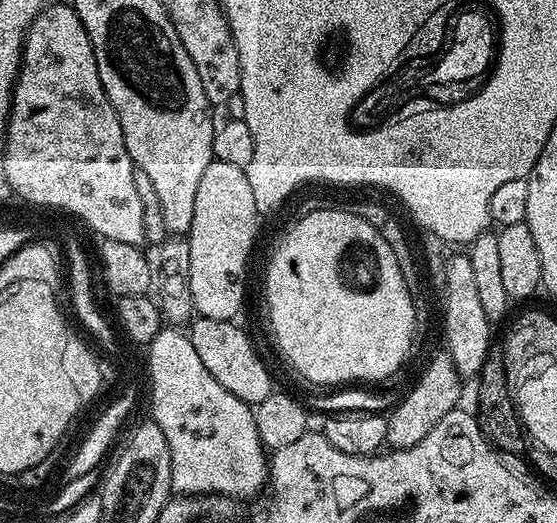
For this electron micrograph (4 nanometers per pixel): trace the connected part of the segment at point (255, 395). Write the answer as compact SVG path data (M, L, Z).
M197 318L190 327L190 338L194 345L194 353L202 357L202 365L210 369L210 377L230 389L234 397L249 405L257 405L265 401L274 392L272 375L266 364L260 360L252 339L239 327L239 322L226 319Z

